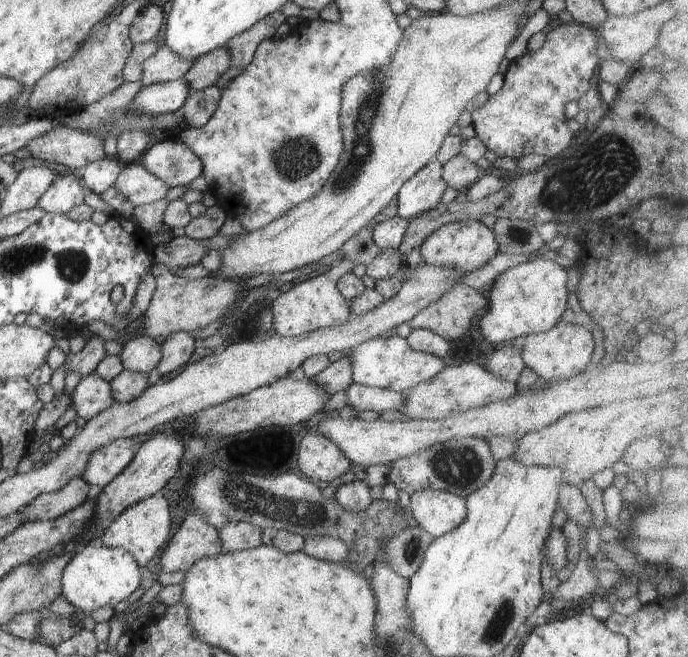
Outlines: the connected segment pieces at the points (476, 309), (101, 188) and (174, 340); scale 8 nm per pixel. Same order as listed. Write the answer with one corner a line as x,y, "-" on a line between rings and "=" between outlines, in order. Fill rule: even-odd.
456,283
436,302
416,314
409,325
412,329
430,329
447,341
453,341
468,332
472,320
478,320
486,301
473,287
=
104,157
87,164
79,171
86,188
98,195
108,190
116,182
122,163
116,157
=
178,331
165,337
161,344
162,358
156,365
156,370
161,376
172,374
174,370
186,366
196,346
196,338
192,338
186,331

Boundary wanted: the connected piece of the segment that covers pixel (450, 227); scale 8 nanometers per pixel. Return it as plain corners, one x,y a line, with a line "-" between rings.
458,221
445,224
435,230
420,245
424,262
461,270
463,273
483,267
499,252
499,244
493,230
481,221

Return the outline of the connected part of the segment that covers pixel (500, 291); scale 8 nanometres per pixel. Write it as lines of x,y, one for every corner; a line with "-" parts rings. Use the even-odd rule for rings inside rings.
548,259
525,261
498,273
491,284
490,307
478,324
482,336
492,344
510,344
517,336
550,330
561,320
567,307
567,278
568,271

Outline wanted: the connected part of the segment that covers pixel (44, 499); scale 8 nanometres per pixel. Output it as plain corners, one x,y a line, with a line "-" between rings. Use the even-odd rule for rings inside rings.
82,477
71,478
62,488
42,493
31,500
23,513
25,516
23,522
58,518
94,499
100,491
101,487
88,484

